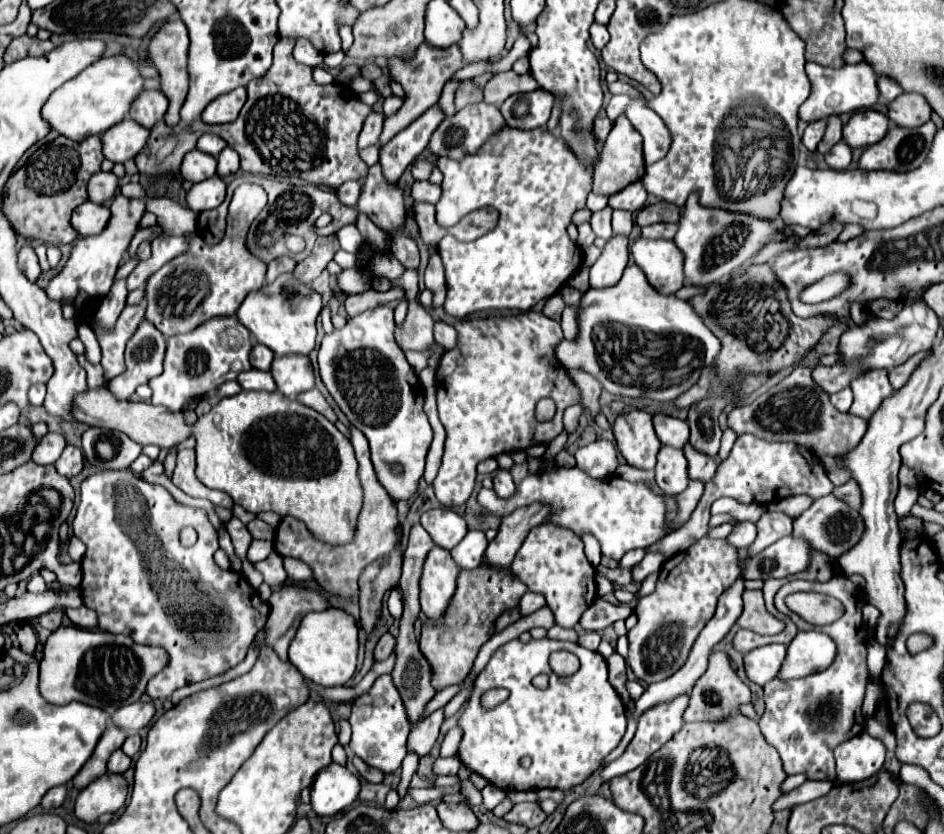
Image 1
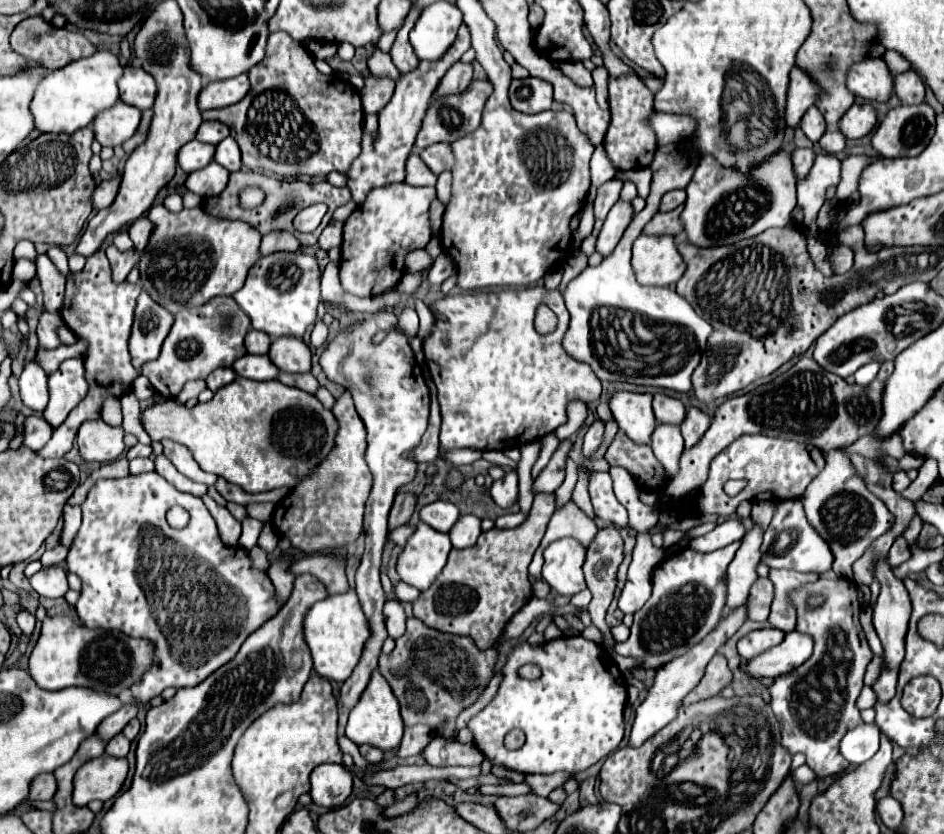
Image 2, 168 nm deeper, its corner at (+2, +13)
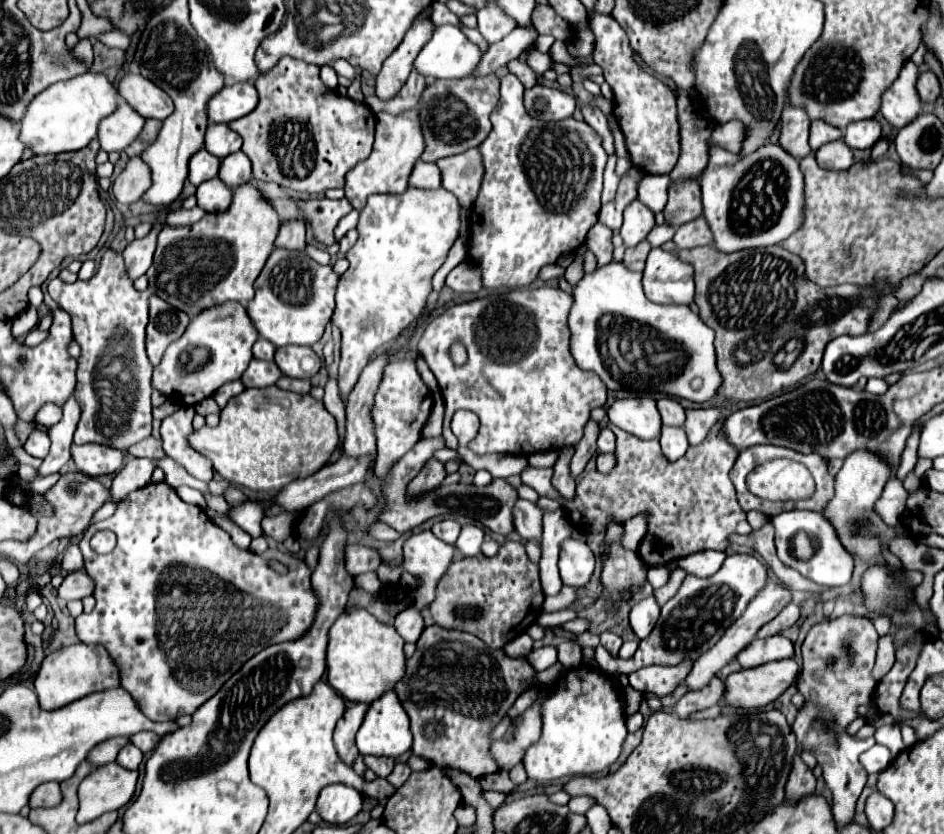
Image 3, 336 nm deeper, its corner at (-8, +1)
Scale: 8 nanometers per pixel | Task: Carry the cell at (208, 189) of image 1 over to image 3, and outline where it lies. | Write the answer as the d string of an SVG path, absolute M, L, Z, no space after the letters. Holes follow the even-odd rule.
M211 179L197 187L197 205L207 213L223 213L231 203L231 189L219 179Z

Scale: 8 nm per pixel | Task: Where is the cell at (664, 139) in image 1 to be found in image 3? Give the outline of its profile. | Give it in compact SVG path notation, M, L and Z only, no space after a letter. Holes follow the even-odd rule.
M733 119L733 121L717 125L709 143L715 143L731 153L741 153L743 139L745 139L745 125L739 123L737 119Z

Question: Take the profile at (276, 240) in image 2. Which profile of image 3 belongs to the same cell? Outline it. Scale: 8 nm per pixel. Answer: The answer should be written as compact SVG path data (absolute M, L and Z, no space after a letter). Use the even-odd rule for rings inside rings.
M293 219L291 223L281 223L275 247L287 247L297 251L305 249L305 223L301 219Z

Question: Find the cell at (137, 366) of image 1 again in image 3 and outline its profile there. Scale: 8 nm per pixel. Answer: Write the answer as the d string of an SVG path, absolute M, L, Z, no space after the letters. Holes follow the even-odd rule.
M151 295L149 299L149 325L147 325L147 355L153 365L159 365L165 349L183 335L189 323L185 311L175 311L167 301Z

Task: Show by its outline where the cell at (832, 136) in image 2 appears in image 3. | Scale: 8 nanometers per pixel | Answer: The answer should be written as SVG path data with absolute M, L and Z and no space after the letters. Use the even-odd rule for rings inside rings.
M835 141L835 143L825 143L819 151L815 151L815 159L823 169L835 169L835 171L845 171L853 163L853 153L845 145L845 141Z

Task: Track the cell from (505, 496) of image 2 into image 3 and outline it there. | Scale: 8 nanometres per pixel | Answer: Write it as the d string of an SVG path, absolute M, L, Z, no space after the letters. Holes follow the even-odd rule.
M519 499L513 509L515 529L525 541L535 541L541 547L541 533L543 533L543 513L541 509L525 499Z

